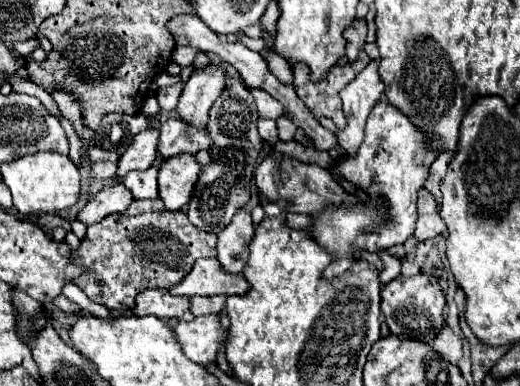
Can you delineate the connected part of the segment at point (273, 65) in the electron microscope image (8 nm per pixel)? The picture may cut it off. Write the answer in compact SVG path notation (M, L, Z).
M262 34L262 40L264 40L266 48L260 50L260 52L262 52L262 56L266 56L266 62L268 62L268 68L272 70L272 74L274 74L280 82L292 84L292 76L294 76L294 74L292 74L288 62L282 60L282 58L272 50L272 48L274 48L274 38L272 38L270 34Z

